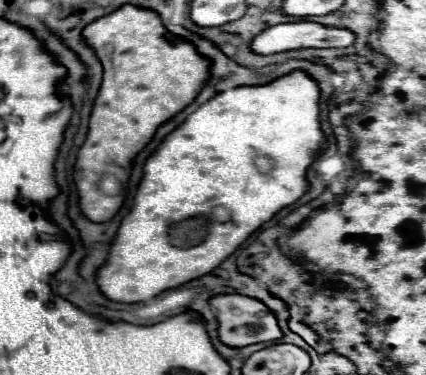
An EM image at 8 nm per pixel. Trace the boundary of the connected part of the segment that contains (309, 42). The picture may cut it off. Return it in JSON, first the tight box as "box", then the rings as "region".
{"box":[251,20,355,54],"region":[[[297,20],[287,24],[275,24],[263,30],[251,48],[257,54],[273,54],[297,48],[343,48],[355,42],[355,34],[347,28],[325,26],[309,20]]]}

